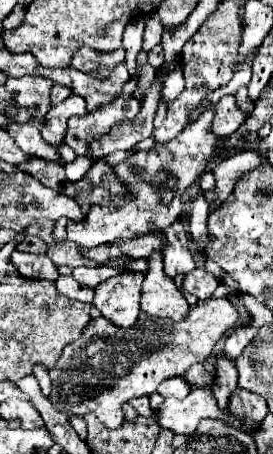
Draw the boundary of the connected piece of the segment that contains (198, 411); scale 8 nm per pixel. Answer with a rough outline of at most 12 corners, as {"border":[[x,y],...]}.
{"border":[[211,390],[167,398],[157,408],[159,426],[193,434],[201,418],[239,420],[219,410]]}

